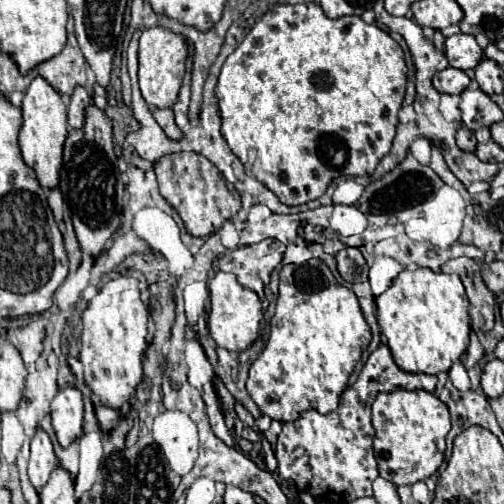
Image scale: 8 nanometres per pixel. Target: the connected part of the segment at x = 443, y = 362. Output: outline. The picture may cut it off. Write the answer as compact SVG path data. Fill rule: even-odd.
M430 268L402 270L392 286L382 296L376 296L376 320L402 370L438 374L450 370L468 348L468 306L458 274L432 272Z

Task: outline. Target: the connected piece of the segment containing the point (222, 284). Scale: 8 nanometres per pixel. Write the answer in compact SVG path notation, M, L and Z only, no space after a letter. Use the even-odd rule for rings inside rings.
M218 272L208 282L208 292L210 292L208 332L212 340L226 350L234 350L234 352L246 350L260 336L260 320L264 316L262 302L258 300L256 292L240 286L236 276L226 272Z

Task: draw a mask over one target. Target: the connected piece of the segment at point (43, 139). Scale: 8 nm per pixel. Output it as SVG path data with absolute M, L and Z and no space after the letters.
M36 76L28 90L24 92L22 100L22 128L18 136L18 146L22 152L22 158L28 166L34 168L40 184L44 188L56 188L58 186L58 172L62 164L62 146L68 134L68 122L66 122L66 106L60 98L60 94L42 78Z

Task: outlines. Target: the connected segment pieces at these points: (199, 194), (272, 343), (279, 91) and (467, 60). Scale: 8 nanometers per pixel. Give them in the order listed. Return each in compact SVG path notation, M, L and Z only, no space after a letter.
M174 152L166 154L154 164L154 172L158 178L160 194L176 208L180 218L186 224L186 230L192 236L208 236L214 234L224 220L230 220L240 210L240 194L238 190L224 180L222 172L210 164L202 154L196 152Z
M312 258L306 264L286 264L280 270L280 294L276 302L276 314L272 316L272 332L266 342L266 348L252 362L248 372L246 390L250 398L258 404L262 414L268 414L278 422L292 422L306 410L318 410L320 414L332 412L338 406L340 394L348 384L356 362L362 356L362 350L370 344L370 328L362 316L356 294L338 284L328 266Z
M308 2L308 4L276 4L270 8L260 22L248 32L248 36L242 40L242 44L226 58L218 84L216 84L216 98L218 108L222 114L222 136L226 138L230 150L240 158L240 162L246 166L246 172L258 178L268 190L272 190L280 202L288 206L298 206L310 200L320 198L326 192L326 186L330 180L346 174L346 176L362 176L370 174L376 164L390 152L392 140L396 134L398 124L398 110L404 100L406 90L406 62L400 44L384 30L380 30L376 24L366 24L360 16L342 16L342 18L328 18L320 4Z
M460 32L460 34L452 34L450 38L446 38L444 54L450 60L452 68L468 70L468 68L476 68L478 66L478 62L482 60L484 52L478 46L474 36Z

